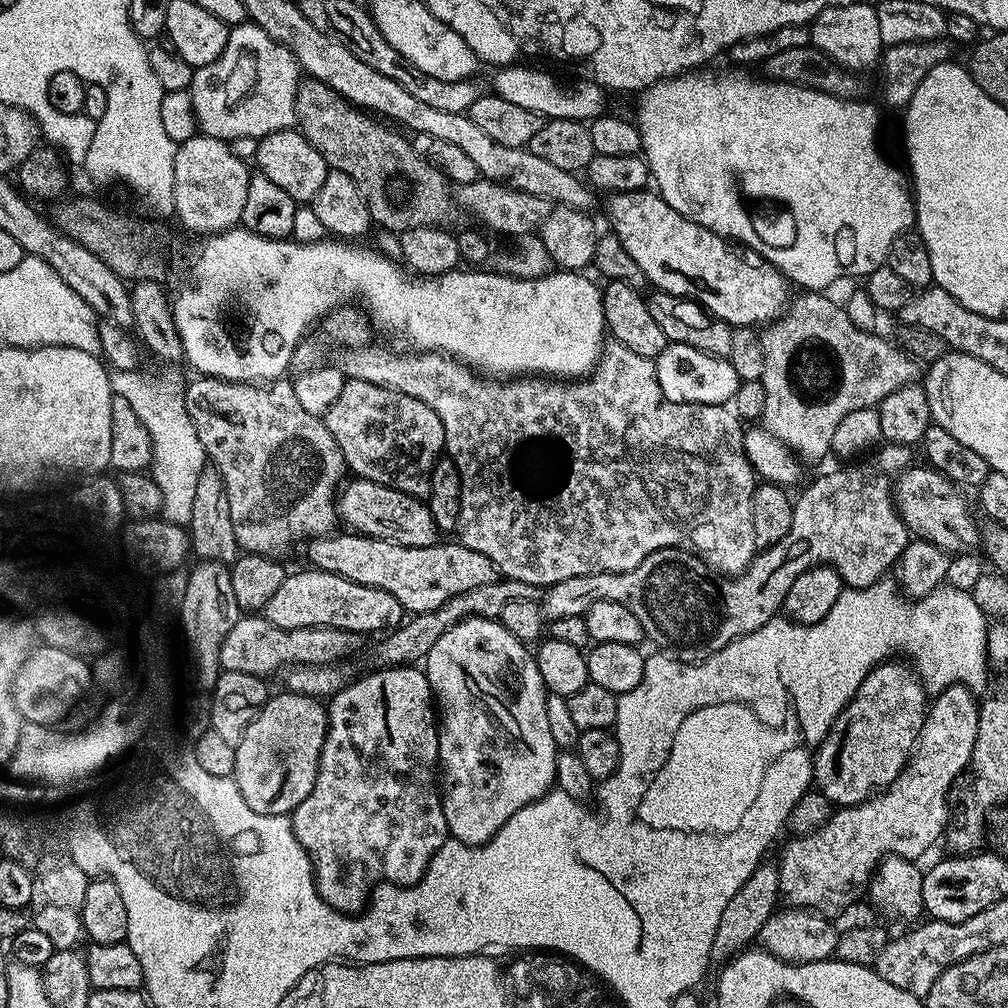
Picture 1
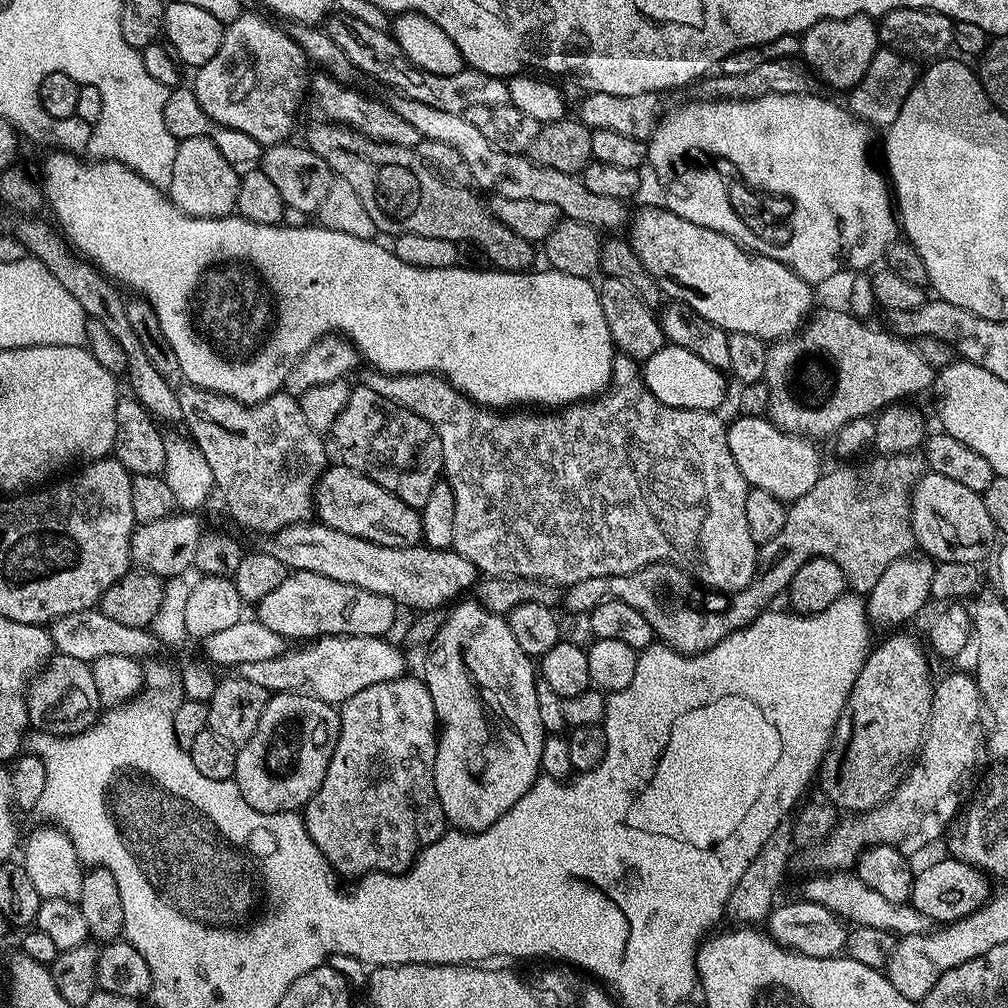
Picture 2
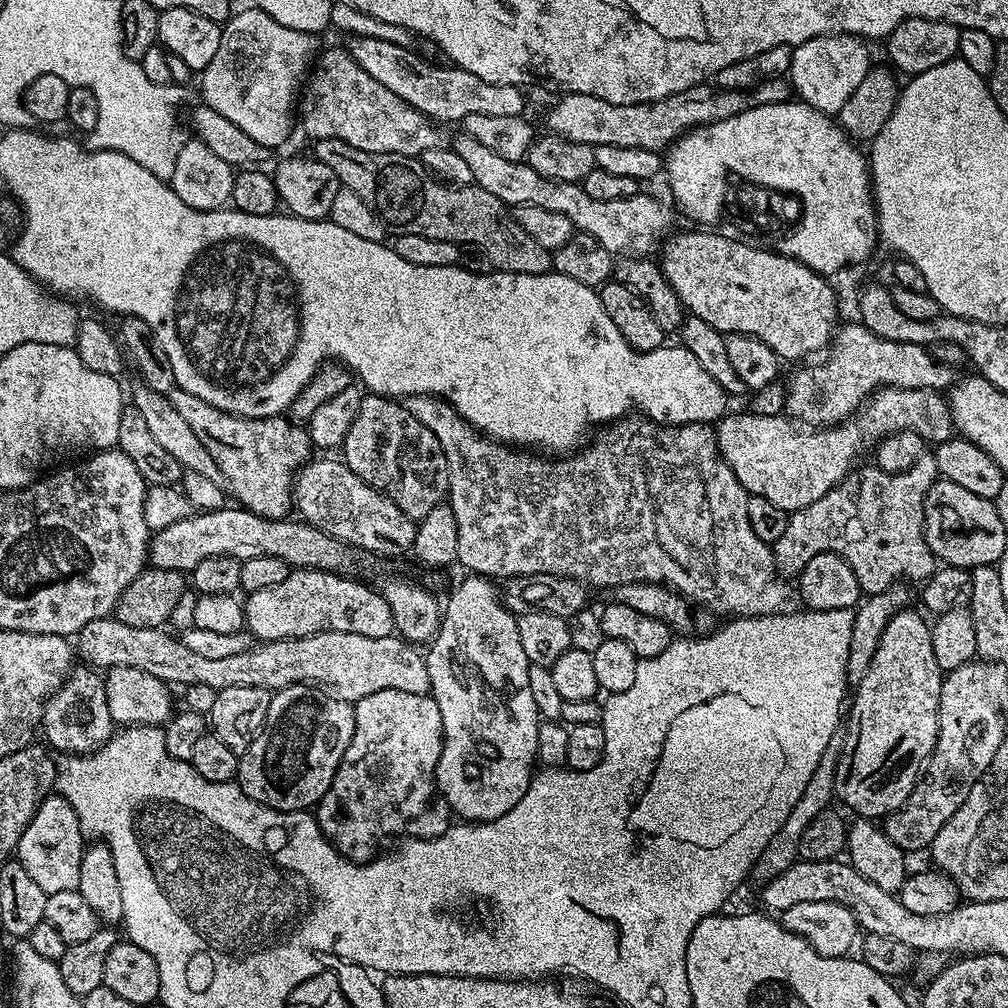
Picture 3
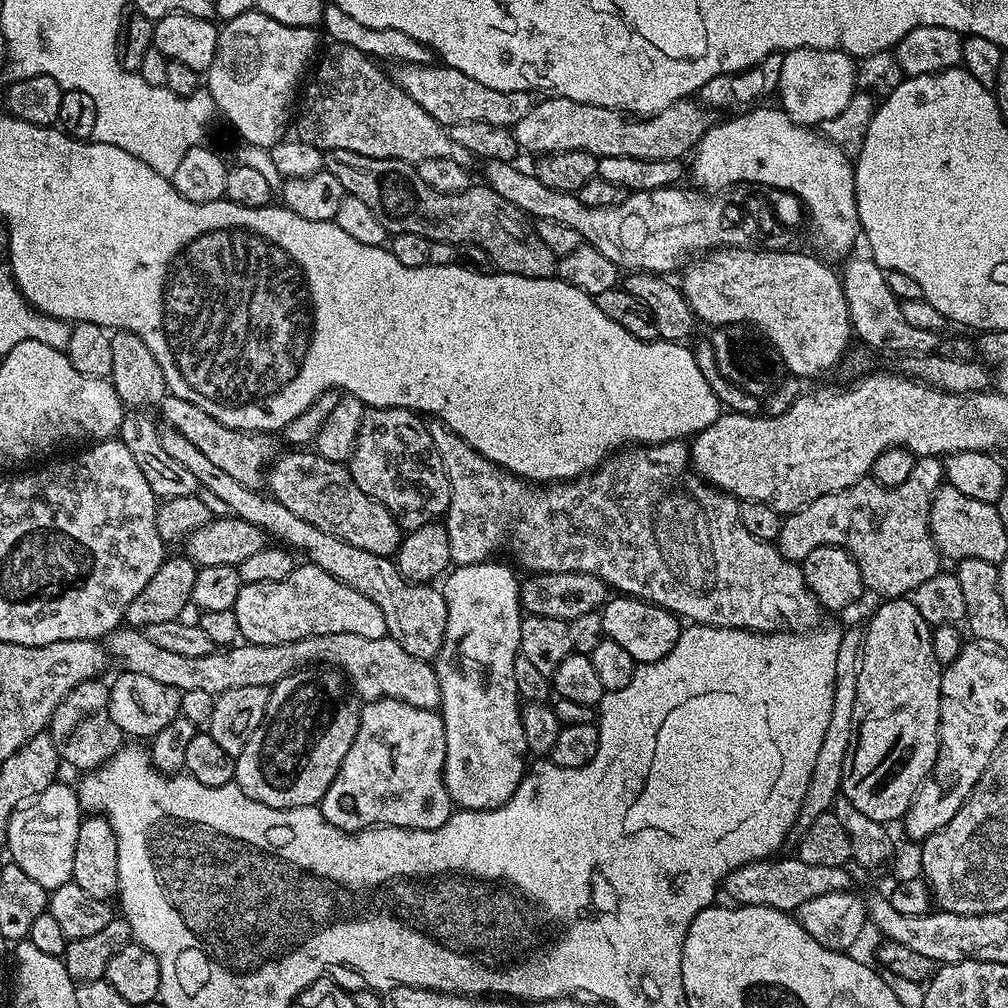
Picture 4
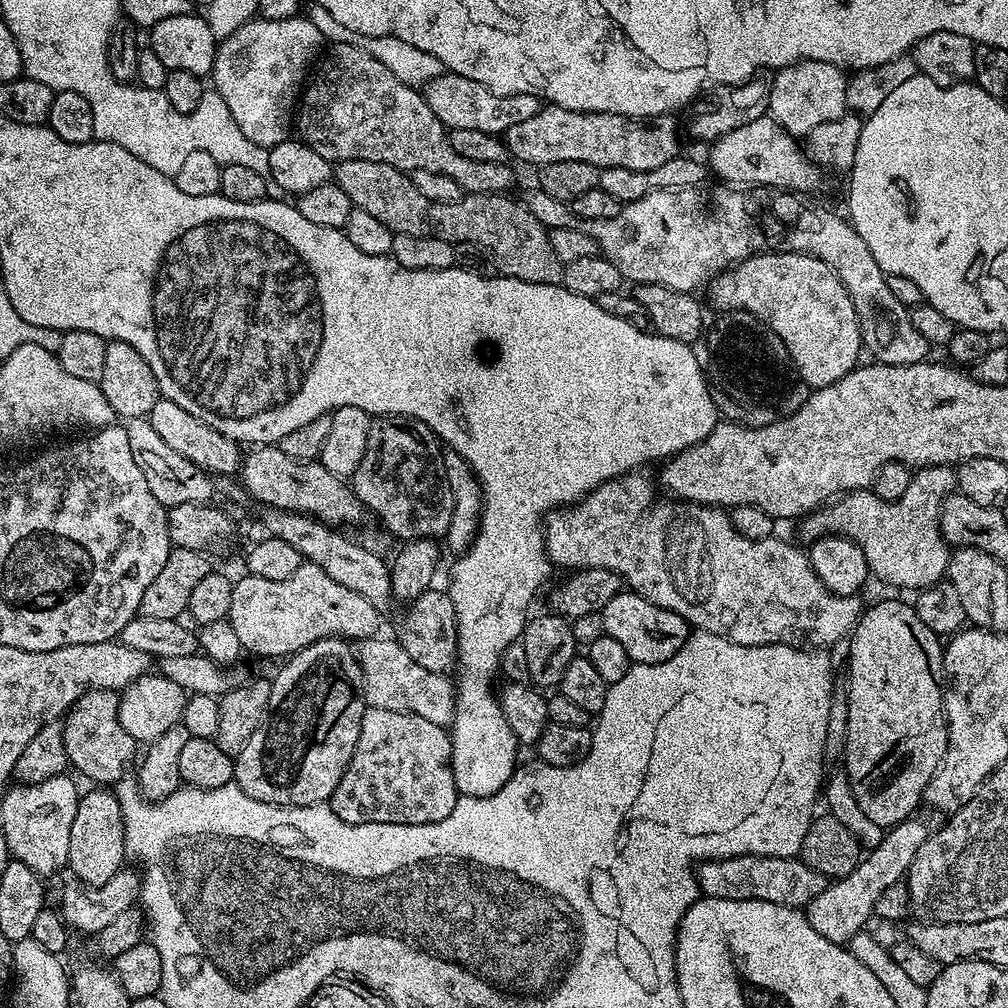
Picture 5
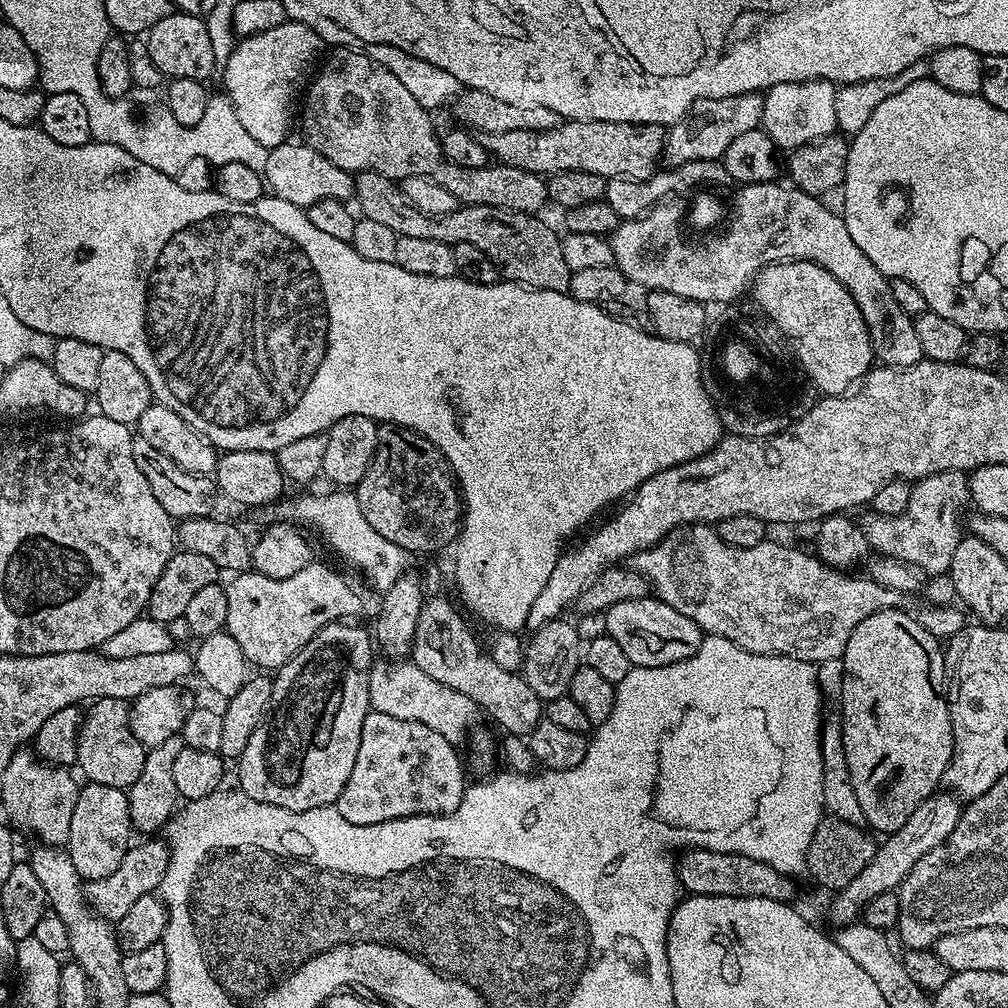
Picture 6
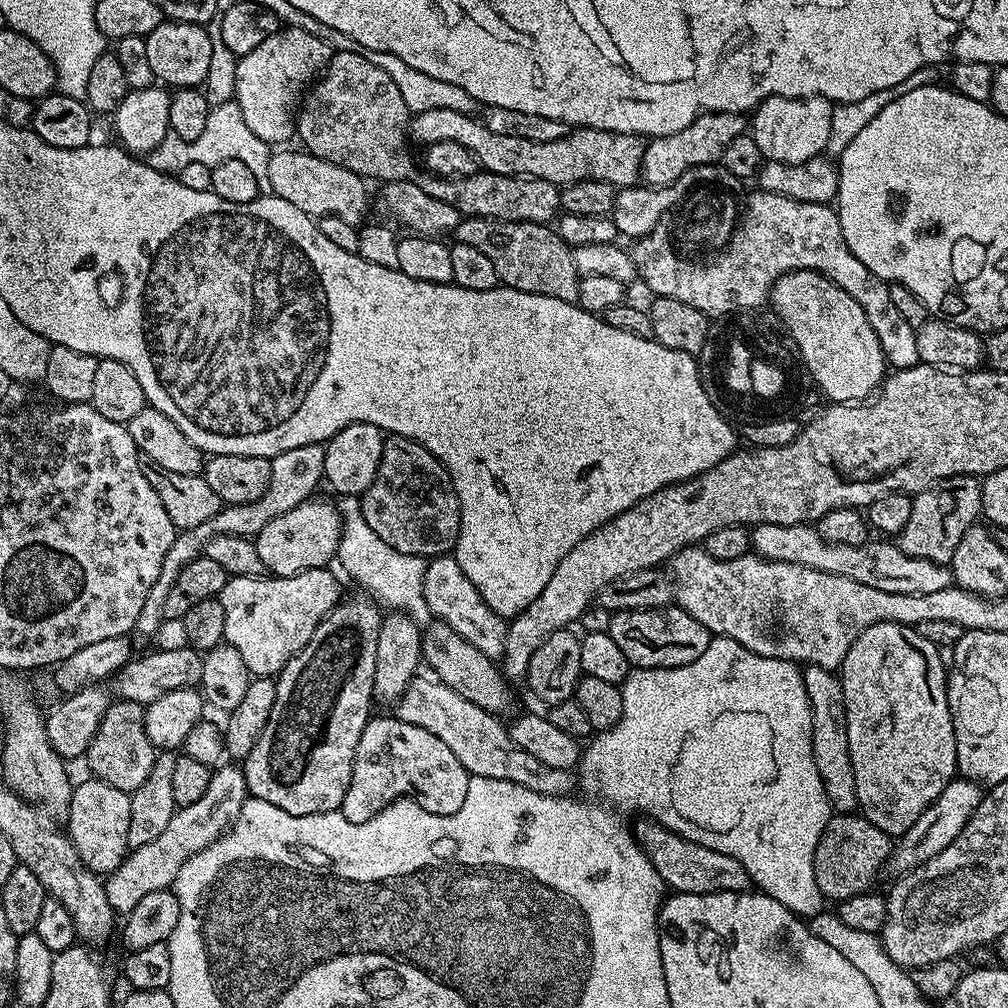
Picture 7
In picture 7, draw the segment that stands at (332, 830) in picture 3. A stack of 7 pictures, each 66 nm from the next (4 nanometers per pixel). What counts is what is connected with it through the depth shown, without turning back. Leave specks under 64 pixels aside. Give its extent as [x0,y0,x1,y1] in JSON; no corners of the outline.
[339,714,469,824]

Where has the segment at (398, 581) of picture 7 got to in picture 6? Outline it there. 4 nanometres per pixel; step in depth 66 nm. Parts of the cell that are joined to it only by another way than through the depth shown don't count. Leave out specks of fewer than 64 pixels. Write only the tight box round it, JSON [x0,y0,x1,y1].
[243,489,408,592]

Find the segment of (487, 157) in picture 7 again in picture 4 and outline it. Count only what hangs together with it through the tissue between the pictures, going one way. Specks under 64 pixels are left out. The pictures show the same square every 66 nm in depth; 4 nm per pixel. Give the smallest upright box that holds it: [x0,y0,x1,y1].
[514,96,717,160]

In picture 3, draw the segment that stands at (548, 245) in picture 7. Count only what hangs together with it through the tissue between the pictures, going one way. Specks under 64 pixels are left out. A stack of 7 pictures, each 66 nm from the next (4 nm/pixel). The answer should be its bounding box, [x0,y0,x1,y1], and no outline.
[313,139,552,274]

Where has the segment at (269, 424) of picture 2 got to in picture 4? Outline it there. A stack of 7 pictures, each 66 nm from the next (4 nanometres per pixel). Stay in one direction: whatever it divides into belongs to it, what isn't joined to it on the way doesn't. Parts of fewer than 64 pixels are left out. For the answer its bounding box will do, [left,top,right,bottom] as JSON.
[158,394,278,489]

